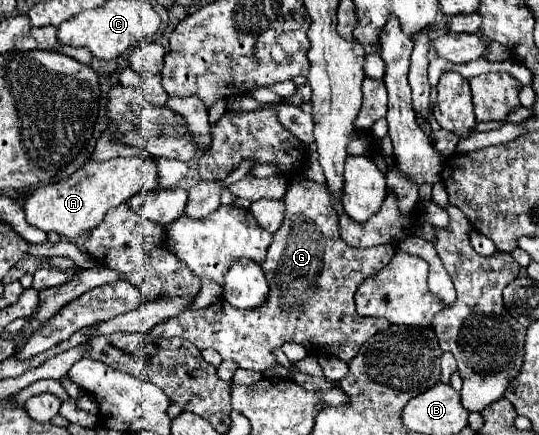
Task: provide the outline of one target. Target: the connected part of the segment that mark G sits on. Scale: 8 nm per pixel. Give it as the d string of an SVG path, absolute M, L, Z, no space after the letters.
M301 180L289 184L281 200L285 204L285 218L273 234L265 262L261 262L271 284L269 304L257 310L241 310L219 300L203 310L185 310L175 318L159 322L151 336L181 336L199 350L215 348L223 358L235 360L239 368L263 372L279 366L273 352L287 342L301 344L315 356L331 354L349 362L371 336L391 326L385 318L359 316L353 296L359 282L377 274L389 262L395 248L383 244L377 248L349 248L339 238L339 218L329 212L327 186L319 182Z

